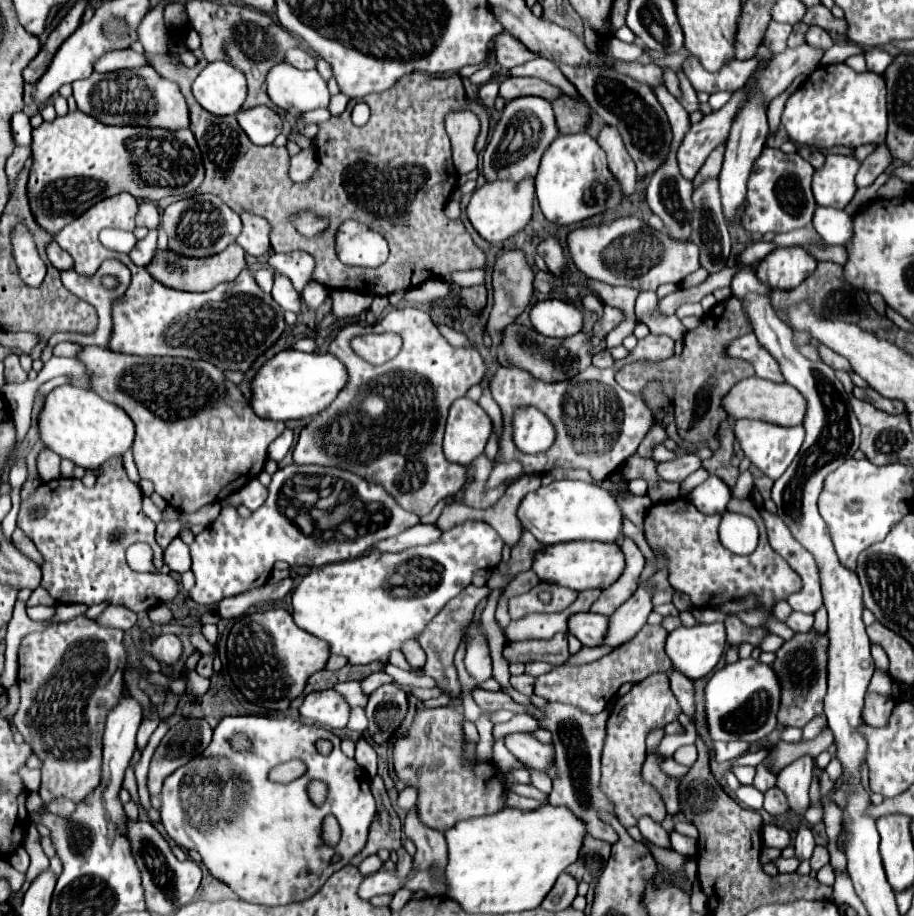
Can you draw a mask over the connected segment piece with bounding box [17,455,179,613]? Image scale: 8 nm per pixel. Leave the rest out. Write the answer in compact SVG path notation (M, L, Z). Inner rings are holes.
M119 455L119 459L107 459L107 463L103 463L93 487L85 487L81 479L59 477L41 483L29 499L21 501L17 527L23 529L43 555L41 587L47 589L57 603L97 605L111 599L113 605L123 603L139 613L175 599L179 585L171 575L137 573L125 561L127 547L145 541L155 553L155 567L163 565L163 549L155 541L155 523L141 511L141 497L139 485L127 477L123 457ZM39 505L45 507L45 515L31 519L29 509Z

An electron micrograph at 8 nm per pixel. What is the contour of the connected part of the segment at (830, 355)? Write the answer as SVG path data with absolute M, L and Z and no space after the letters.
M819 343L817 347L819 347L819 353L821 353L821 359L823 359L829 367L833 367L833 369L841 369L841 371L847 371L847 373L853 371L851 365L849 365L849 361L847 361L845 357L837 355L833 349L829 349L829 347L821 345L821 343Z

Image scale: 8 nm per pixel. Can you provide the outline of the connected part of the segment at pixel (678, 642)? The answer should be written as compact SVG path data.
M693 625L679 627L669 633L665 653L673 669L691 681L705 677L719 663L725 649L725 625Z

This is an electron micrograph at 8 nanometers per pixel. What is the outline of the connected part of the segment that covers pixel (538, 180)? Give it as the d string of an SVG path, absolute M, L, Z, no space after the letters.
M587 133L559 135L551 143L535 175L535 195L539 199L539 207L545 219L557 225L583 221L625 201L623 191L619 191L619 181L615 179L615 175L611 175L607 167L607 157L603 155L603 149Z

